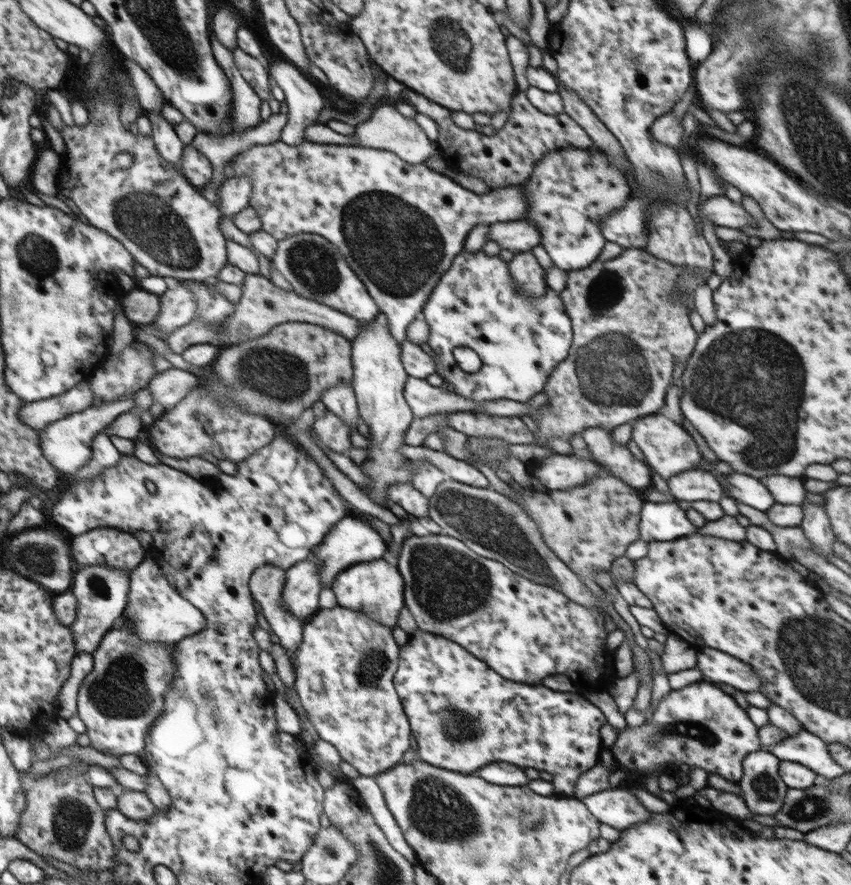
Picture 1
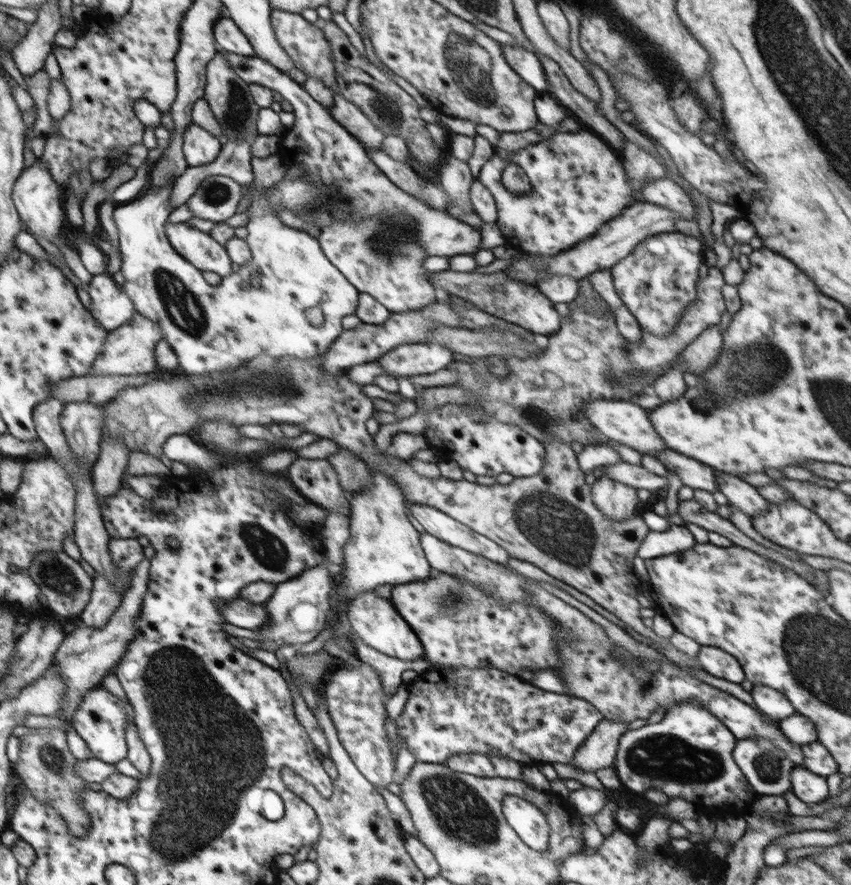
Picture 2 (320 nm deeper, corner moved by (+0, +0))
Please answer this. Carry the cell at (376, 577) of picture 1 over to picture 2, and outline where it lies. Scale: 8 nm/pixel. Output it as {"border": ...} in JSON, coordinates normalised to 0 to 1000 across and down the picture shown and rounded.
{"border":[[[437,667],[424,669],[415,676],[407,694],[417,718],[432,730],[442,732],[444,737],[472,747],[489,747],[494,742],[499,742],[498,731],[494,722],[470,696],[457,677],[442,673]]]}

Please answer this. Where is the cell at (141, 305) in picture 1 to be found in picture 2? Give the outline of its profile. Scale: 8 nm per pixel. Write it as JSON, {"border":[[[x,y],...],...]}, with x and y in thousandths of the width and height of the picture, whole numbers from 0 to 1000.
{"border":[[[126,308],[109,311],[102,323],[108,358],[127,375],[153,365],[160,350],[145,324]]]}

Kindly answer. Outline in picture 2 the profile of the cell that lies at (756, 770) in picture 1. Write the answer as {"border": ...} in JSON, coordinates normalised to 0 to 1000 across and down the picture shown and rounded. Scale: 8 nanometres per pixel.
{"border":[[[866,836],[861,858],[893,898],[920,898],[929,890],[928,873],[935,866],[905,836]]]}

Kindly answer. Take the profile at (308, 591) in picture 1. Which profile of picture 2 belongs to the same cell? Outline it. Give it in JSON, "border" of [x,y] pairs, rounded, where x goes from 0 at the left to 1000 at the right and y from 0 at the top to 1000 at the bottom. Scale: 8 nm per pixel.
{"border":[[[282,675],[267,680],[257,693],[264,703],[275,705],[280,710],[303,712],[314,704],[314,692],[307,682],[296,682]]]}

